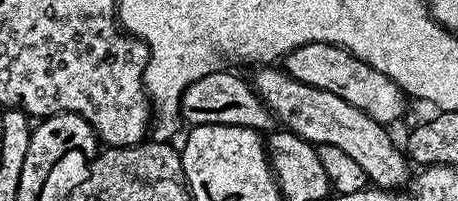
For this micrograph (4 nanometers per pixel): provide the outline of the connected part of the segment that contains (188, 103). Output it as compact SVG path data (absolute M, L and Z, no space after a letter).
M221 70L206 74L206 78L198 78L182 94L180 99L180 114L183 123L188 126L197 124L221 124L222 126L242 126L253 128L263 133L264 128L271 129L274 124L274 115L267 104L260 99L255 87L248 84L240 76L235 76L229 70Z

